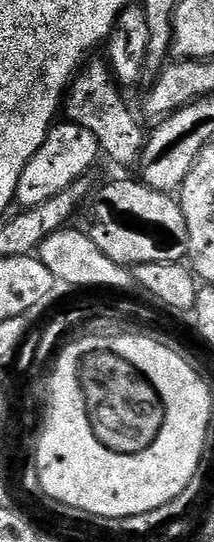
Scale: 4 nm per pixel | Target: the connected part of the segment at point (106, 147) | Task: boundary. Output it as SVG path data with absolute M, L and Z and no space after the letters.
M102 58L92 60L70 81L70 87L64 97L65 119L71 124L79 124L92 130L92 134L96 134L98 139L99 149L105 155L107 152L116 163L130 164L133 160L135 163L141 157L142 147L146 145L147 133L138 129L137 118L126 109L121 96L123 93L109 63Z

